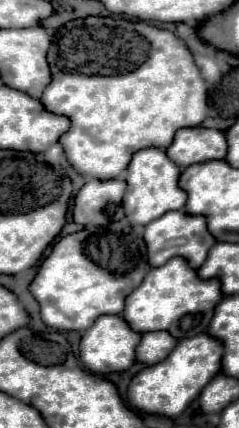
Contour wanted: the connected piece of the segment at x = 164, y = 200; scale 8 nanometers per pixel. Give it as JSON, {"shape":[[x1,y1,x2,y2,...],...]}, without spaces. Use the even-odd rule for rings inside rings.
{"shape":[[146,148,134,154,132,162,128,164,128,174,126,174,126,194,124,194,124,210,126,218,130,220,132,226,146,226,154,218,160,218,162,214,170,210,182,210,186,206,186,194,178,190,178,170,182,170,178,164,170,162,166,158,164,148]]}

